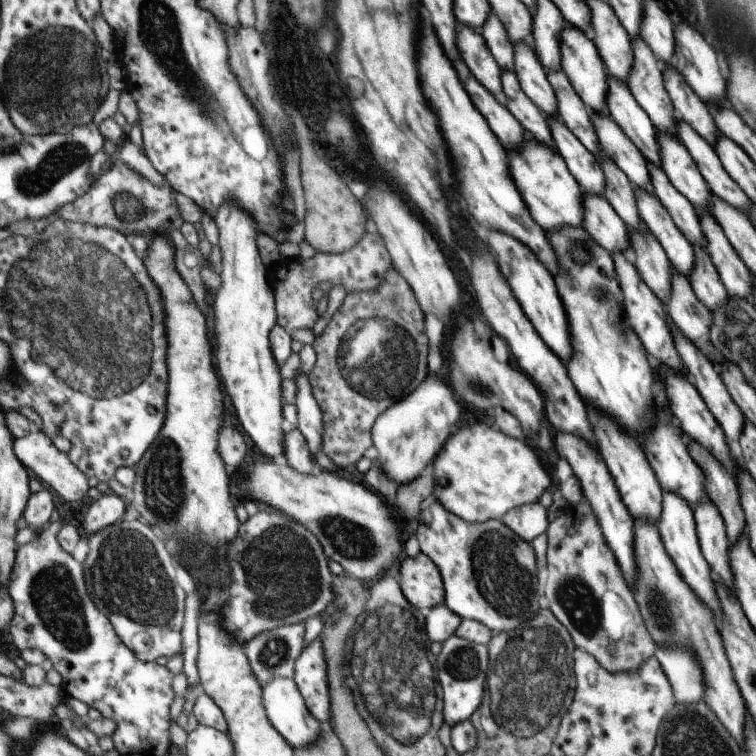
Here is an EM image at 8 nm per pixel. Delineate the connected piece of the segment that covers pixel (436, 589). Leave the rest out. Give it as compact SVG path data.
M423 553L404 556L400 566L400 585L404 597L419 608L431 608L443 602L441 572L435 562Z

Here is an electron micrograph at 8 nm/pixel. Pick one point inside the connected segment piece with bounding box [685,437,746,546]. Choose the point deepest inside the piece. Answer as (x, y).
(719, 487)

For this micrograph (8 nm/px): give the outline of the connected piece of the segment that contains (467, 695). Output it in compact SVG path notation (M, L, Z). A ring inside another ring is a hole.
M454 634L442 642L441 650L436 654L436 677L443 687L444 709L443 720L451 727L461 721L469 720L471 713L479 706L485 680L487 651L483 645L467 642Z

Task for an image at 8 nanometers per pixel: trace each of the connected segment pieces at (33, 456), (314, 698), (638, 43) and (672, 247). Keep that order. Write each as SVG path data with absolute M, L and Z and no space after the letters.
M34 429L26 437L16 438L14 449L30 472L49 484L65 501L79 502L89 494L89 477L71 460L68 452L61 452L53 444L52 437L47 433Z
M319 638L312 640L294 662L292 679L302 693L309 712L326 725L330 719L331 694L328 690L327 662Z
M641 35L630 39L630 47L632 48L633 64L630 66L627 78L629 92L631 92L637 104L645 111L655 130L675 135L674 126L677 122L675 120L677 116L675 115L673 103L670 101L662 79L662 69L658 58L653 54Z
M634 188L634 197L641 222L664 248L671 268L689 276L694 263L692 246L677 230L667 209L652 192L642 188Z

